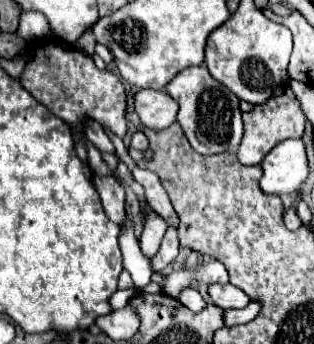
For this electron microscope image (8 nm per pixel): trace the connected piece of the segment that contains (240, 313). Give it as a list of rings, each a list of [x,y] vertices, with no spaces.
[[[252,300],[246,308],[240,310],[226,310],[224,318],[226,318],[226,326],[236,326],[236,324],[246,324],[252,318],[256,318],[256,314],[260,312],[262,304],[258,300]]]

